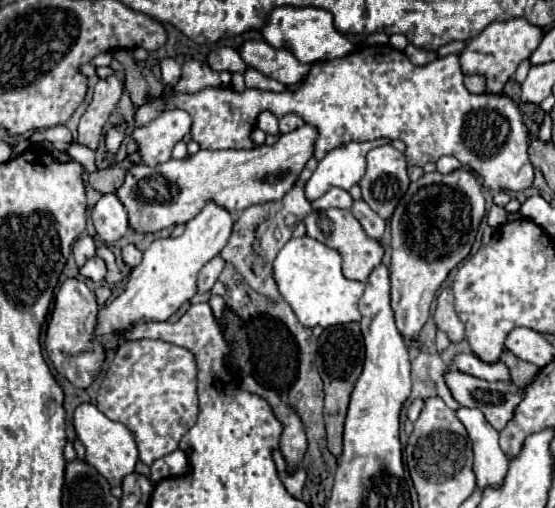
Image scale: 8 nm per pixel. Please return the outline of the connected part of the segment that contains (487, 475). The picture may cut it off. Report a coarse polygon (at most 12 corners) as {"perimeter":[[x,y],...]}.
{"perimeter":[[457,408],[473,444],[477,486],[497,486],[509,458],[479,408]]}

